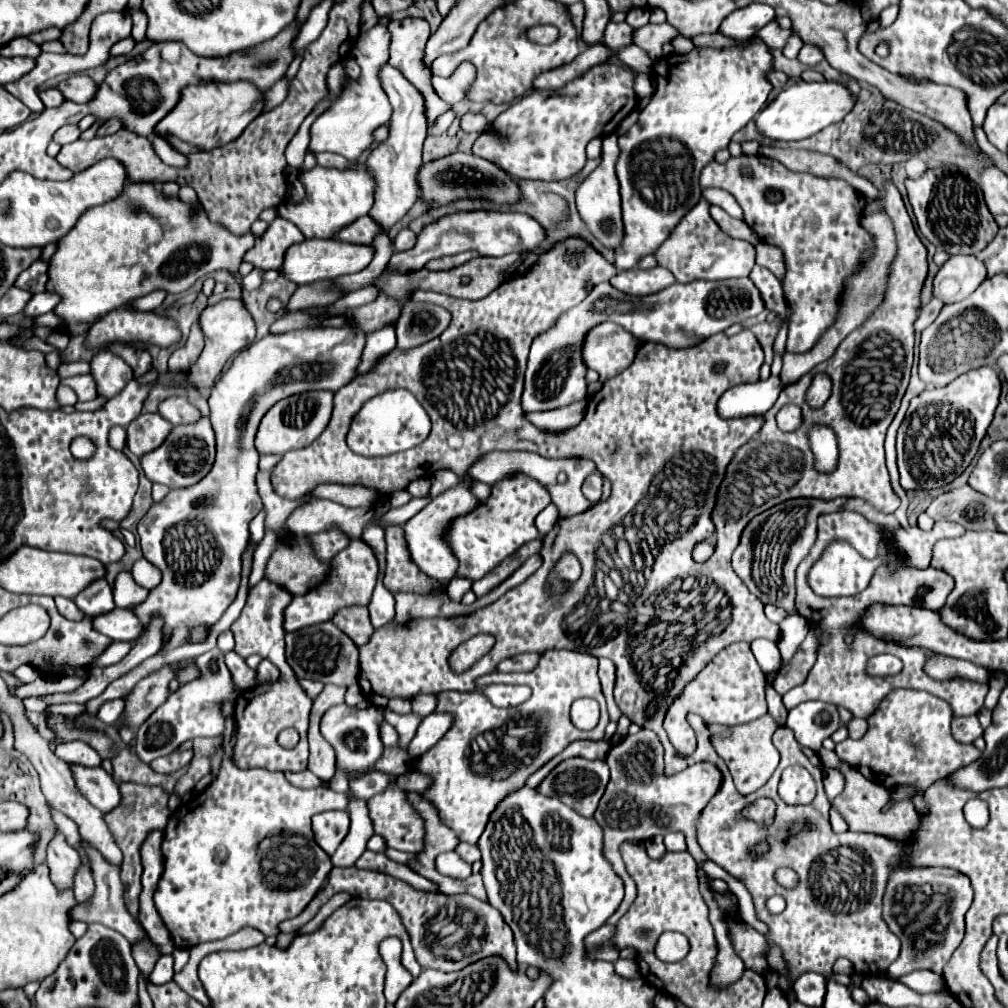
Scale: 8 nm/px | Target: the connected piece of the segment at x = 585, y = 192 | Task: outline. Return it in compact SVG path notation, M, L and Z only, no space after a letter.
M612 133L612 135L606 135L602 139L602 161L600 161L600 165L580 183L580 187L576 191L576 205L578 205L582 219L586 221L586 225L594 233L594 237L600 239L602 245L612 247L612 249L620 247L620 241L624 237L618 177L616 177L616 169L614 169L616 159L618 159L618 135Z

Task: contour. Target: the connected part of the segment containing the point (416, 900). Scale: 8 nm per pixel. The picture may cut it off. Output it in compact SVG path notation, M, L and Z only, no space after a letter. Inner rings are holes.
M334 867L330 871L330 877L328 877L328 885L320 891L320 895L316 895L316 899L312 899L312 903L308 903L308 907L294 919L290 921L284 921L280 923L280 931L282 933L294 933L298 931L304 923L308 923L316 913L318 909L336 893L340 891L350 891L352 895L356 897L362 897L362 899L384 899L388 903L392 903L396 907L396 911L400 913L400 917L436 917L440 912L440 907L444 905L444 901L448 899L446 895L442 893L428 893L428 891L418 891L418 889L412 889L408 883L402 883L400 879L392 877L392 875L386 875L386 873L380 873L380 871L364 871L364 869L358 869L358 867Z

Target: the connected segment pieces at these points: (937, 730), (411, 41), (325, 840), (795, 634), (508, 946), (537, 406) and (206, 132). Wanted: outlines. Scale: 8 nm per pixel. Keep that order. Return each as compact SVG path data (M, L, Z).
M894 689L880 703L878 711L868 719L868 733L859 740L848 737L836 744L835 752L866 779L884 785L890 791L900 785L916 787L912 803L920 815L928 815L924 791L936 779L974 763L982 755L982 751L974 745L962 745L952 737L950 715L952 709L948 707L948 703L934 695L928 695L926 691Z
M408 17L408 19L402 19L402 21L392 21L388 25L388 31L392 35L392 41L390 41L390 65L398 67L404 73L404 77L412 85L416 85L418 91L422 91L424 101L426 101L426 117L428 117L428 121L434 121L450 105L444 103L442 99L436 99L438 95L434 95L434 89L430 87L430 69L424 67L424 61L422 61L422 57L424 57L424 45L426 45L426 41L430 37L428 23L424 19L412 19L412 17Z
M326 811L312 817L314 839L328 855L334 855L336 847L342 843L348 829L350 829L348 811Z
M836 497L830 501L824 499L790 499L784 501L760 515L756 515L746 529L742 531L740 545L736 547L732 555L732 567L736 575L744 581L744 585L762 601L762 603L772 603L776 607L782 607L788 611L788 617L784 623L780 623L782 637L778 641L778 649L782 657L788 661L794 657L794 653L800 649L800 643L806 639L809 631L809 623L800 613L796 611L794 597L796 597L796 587L794 587L794 571L798 563L808 555L814 539L816 539L816 519L824 513L834 513L834 511L858 511L862 513L868 521L882 523L883 526L899 527L900 523L892 513L882 513L876 507L872 507L868 501L854 499L854 497Z
M489 904L481 905L481 913L485 916L485 937L481 942L481 950L475 953L475 962L491 955L504 958L510 969L516 969L516 946L514 935L502 915Z
M750 279L692 281L688 285L674 283L646 297L630 297L614 289L610 283L600 283L594 287L590 297L586 297L574 309L562 313L548 331L540 333L540 337L532 341L522 407L526 413L548 411L548 409L570 405L580 399L580 391L576 391L578 385L574 383L574 375L584 375L584 373L576 373L576 371L584 371L580 349L584 343L584 335L594 325L612 321L622 325L626 331L630 331L642 341L662 341L664 345L670 345L670 347L676 347L676 341L682 341L682 347L690 347L712 337L714 333L726 331L734 323L744 323L746 319L756 317L760 311L764 311L764 303Z
M200 83L184 87L182 101L156 125L156 133L166 137L180 153L190 155L196 151L212 151L220 145L234 141L242 131L264 113L264 91L254 83Z

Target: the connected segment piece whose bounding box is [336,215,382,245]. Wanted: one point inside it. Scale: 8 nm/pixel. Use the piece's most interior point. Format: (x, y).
(363, 230)

